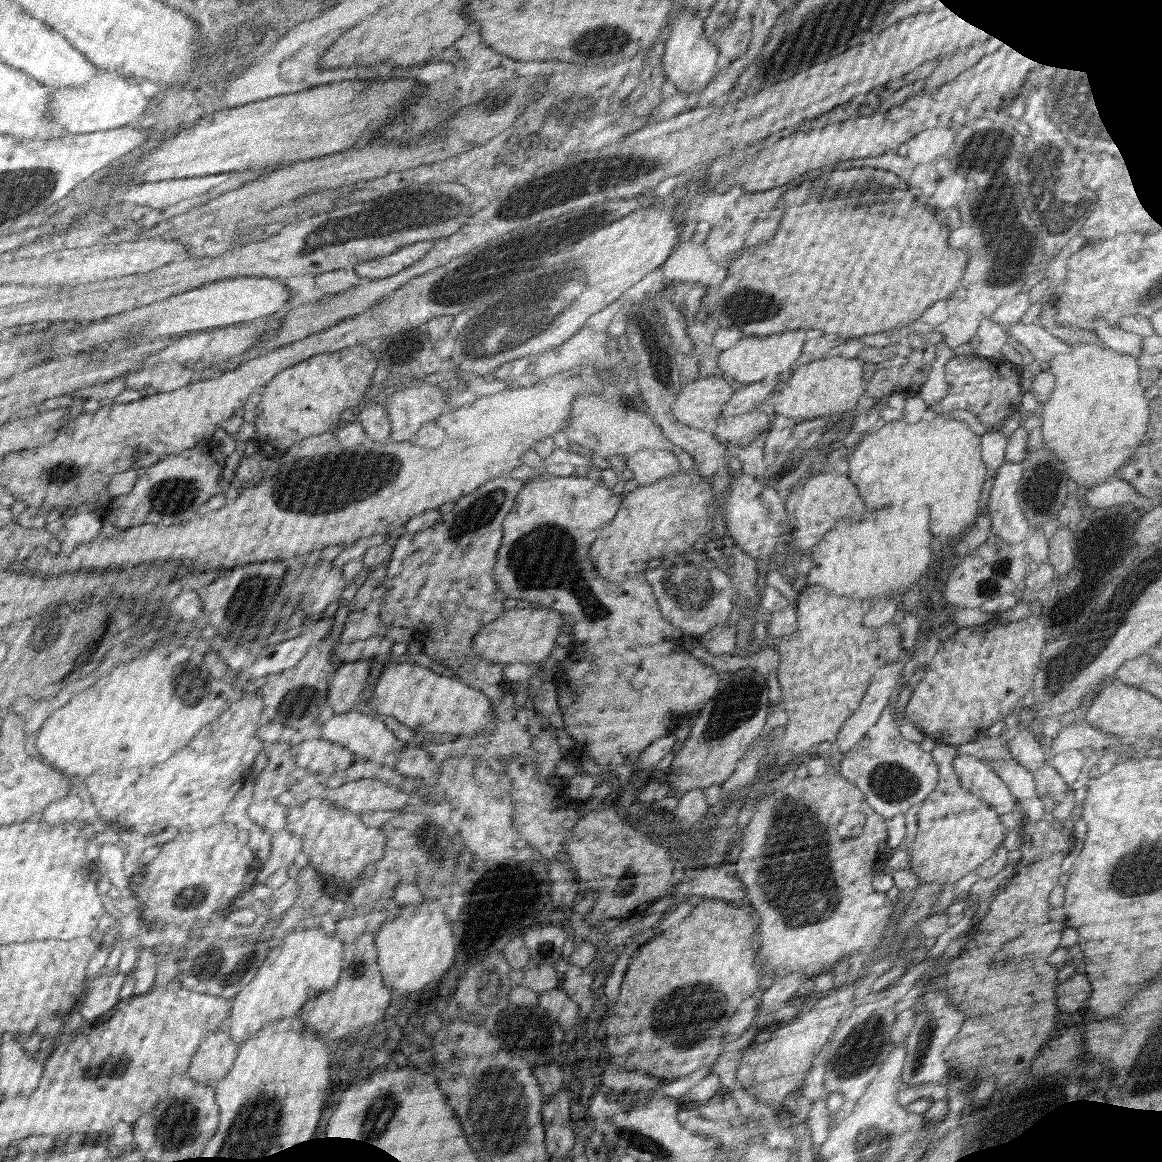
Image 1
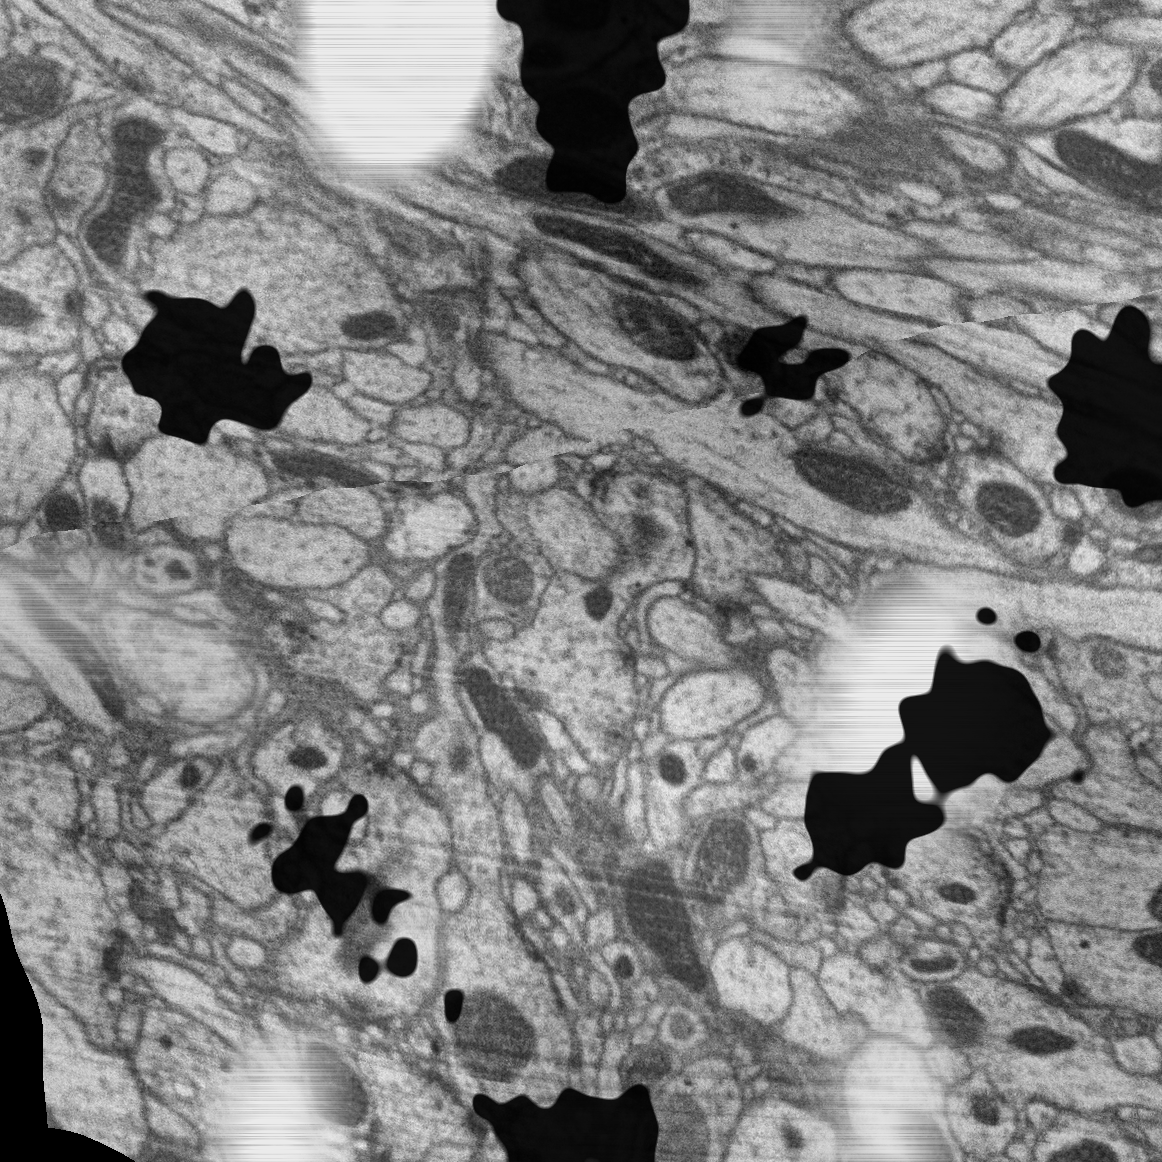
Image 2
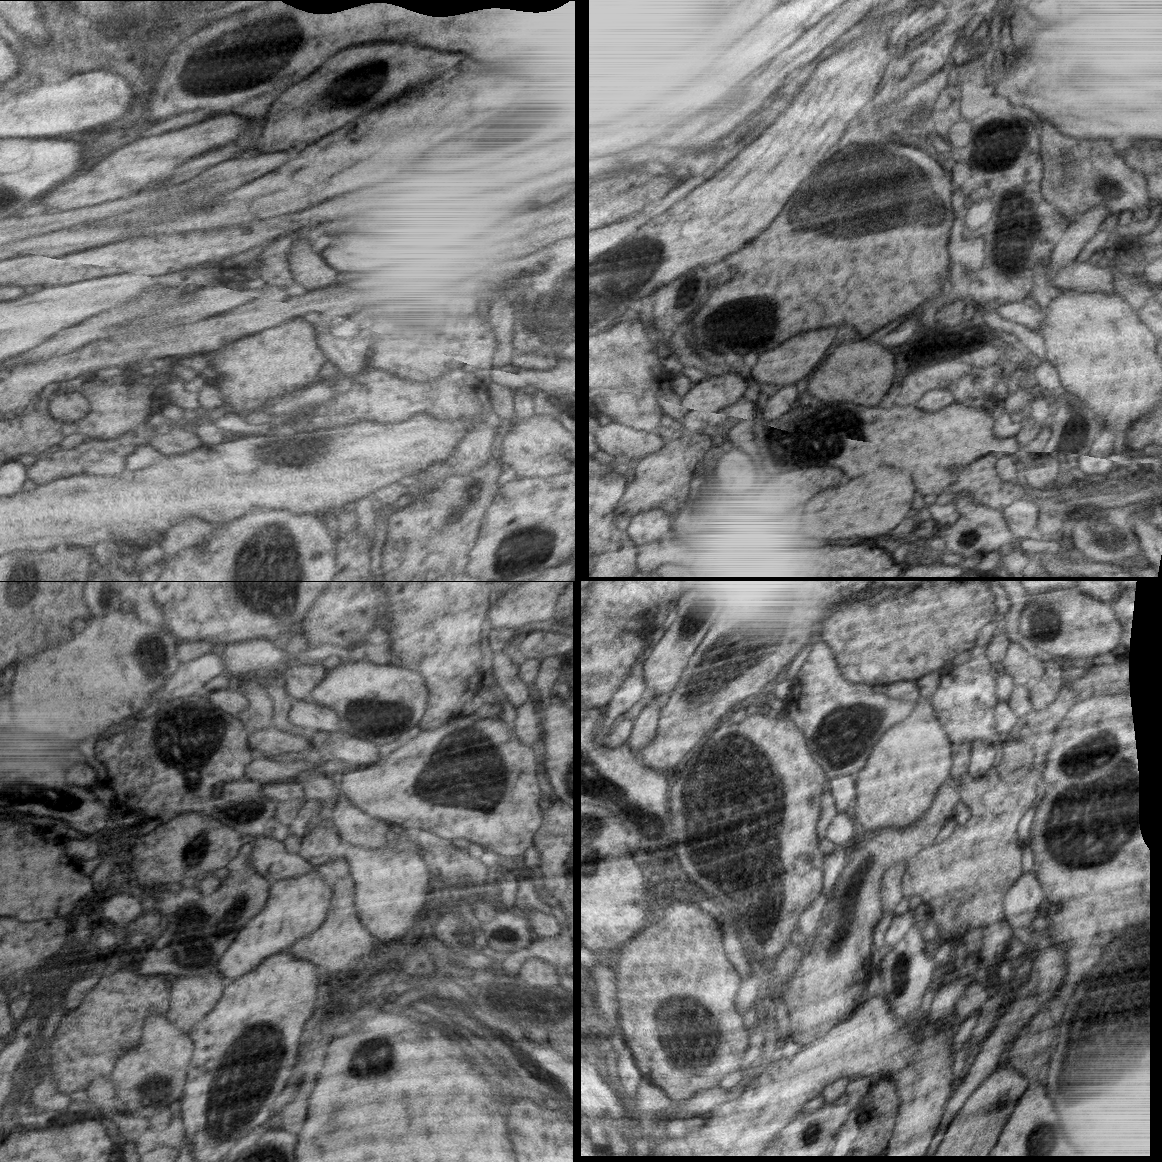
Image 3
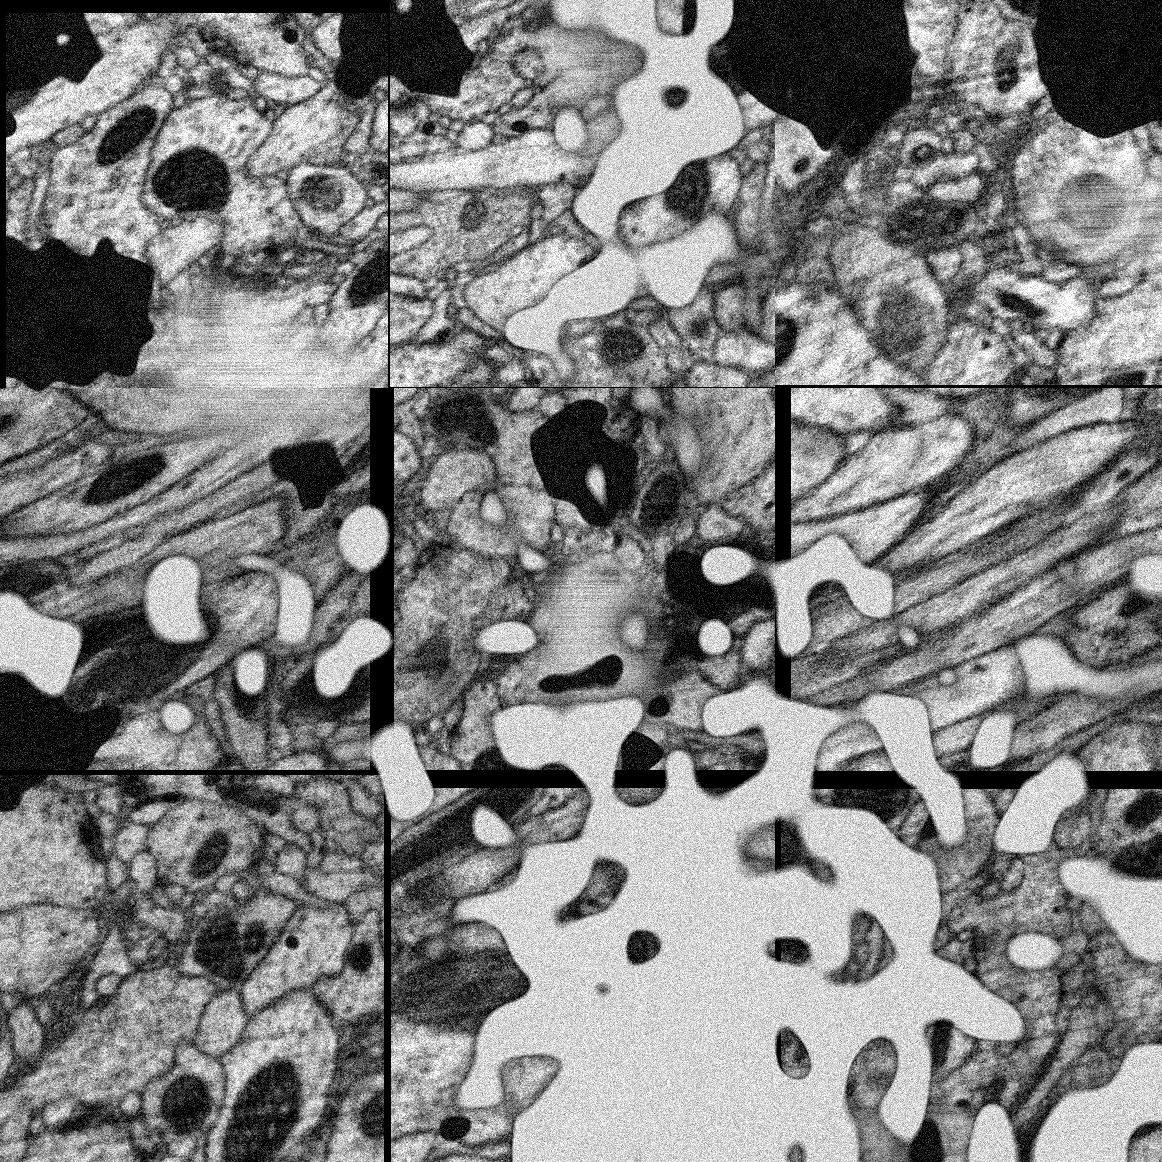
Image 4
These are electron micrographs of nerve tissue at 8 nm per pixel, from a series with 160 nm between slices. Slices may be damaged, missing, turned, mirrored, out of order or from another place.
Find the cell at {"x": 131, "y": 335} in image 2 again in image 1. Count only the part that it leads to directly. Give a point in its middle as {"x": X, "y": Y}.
{"x": 1009, "y": 313}

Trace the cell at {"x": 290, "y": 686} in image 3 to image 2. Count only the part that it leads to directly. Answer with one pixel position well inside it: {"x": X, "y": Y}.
{"x": 793, "y": 681}

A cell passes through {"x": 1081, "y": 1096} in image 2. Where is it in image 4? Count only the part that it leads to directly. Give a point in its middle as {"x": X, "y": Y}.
{"x": 126, "y": 1039}

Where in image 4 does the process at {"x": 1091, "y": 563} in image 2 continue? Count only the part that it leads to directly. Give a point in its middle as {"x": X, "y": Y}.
{"x": 476, "y": 136}

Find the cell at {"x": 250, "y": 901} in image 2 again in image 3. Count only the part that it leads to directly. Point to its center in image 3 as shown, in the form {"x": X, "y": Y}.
{"x": 905, "y": 768}

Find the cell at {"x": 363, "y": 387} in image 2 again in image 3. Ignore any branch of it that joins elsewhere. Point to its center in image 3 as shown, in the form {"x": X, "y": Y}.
{"x": 789, "y": 362}

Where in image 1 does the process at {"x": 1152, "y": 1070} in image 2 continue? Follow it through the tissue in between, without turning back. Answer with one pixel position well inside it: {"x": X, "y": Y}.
{"x": 18, "y": 1074}

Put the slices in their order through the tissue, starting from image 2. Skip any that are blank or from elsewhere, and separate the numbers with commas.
2, 1, 4, 3

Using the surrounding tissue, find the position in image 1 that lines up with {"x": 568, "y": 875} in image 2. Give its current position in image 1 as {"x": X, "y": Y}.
{"x": 615, "y": 879}

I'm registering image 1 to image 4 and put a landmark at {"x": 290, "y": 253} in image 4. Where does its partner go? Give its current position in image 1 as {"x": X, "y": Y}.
{"x": 661, "y": 640}

